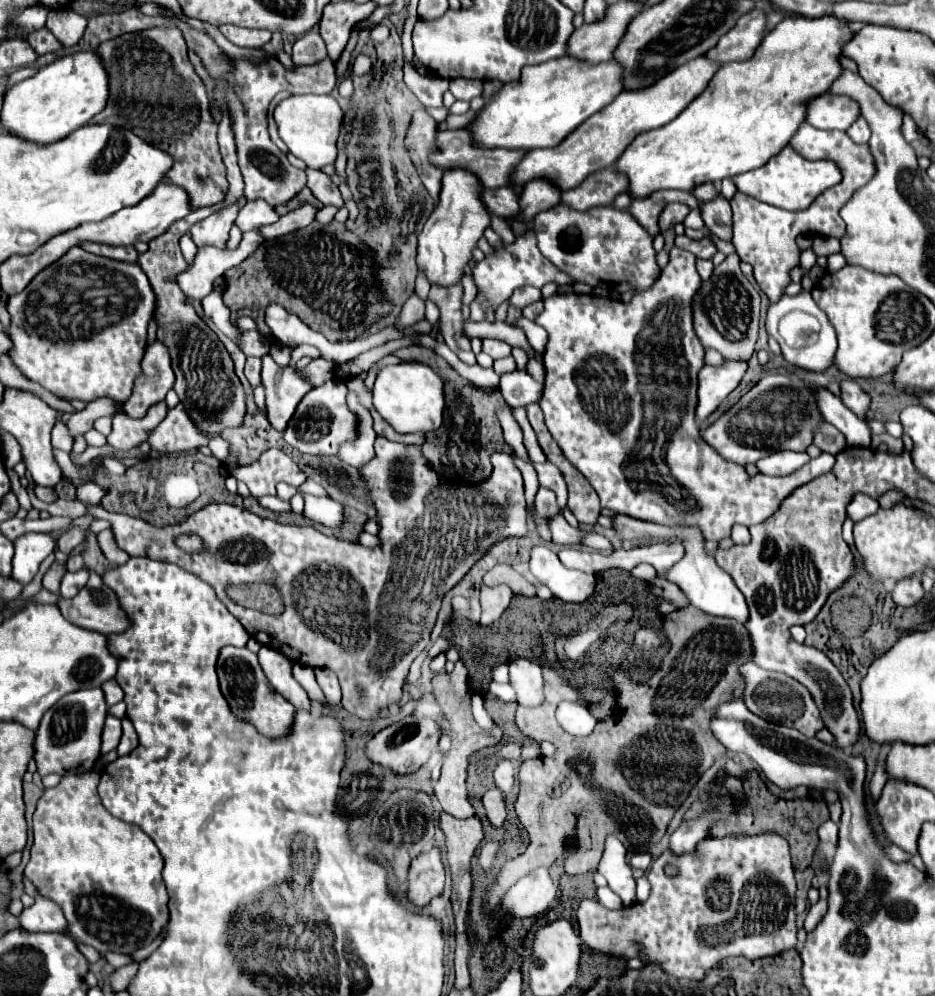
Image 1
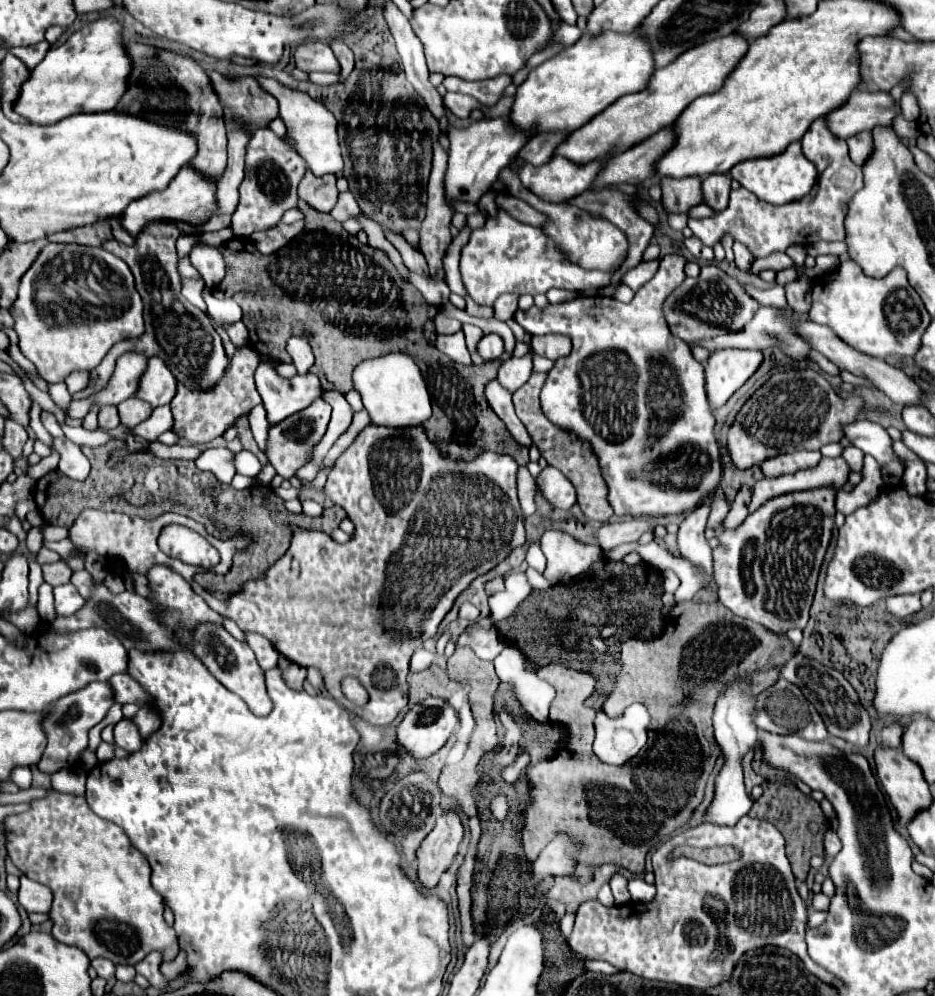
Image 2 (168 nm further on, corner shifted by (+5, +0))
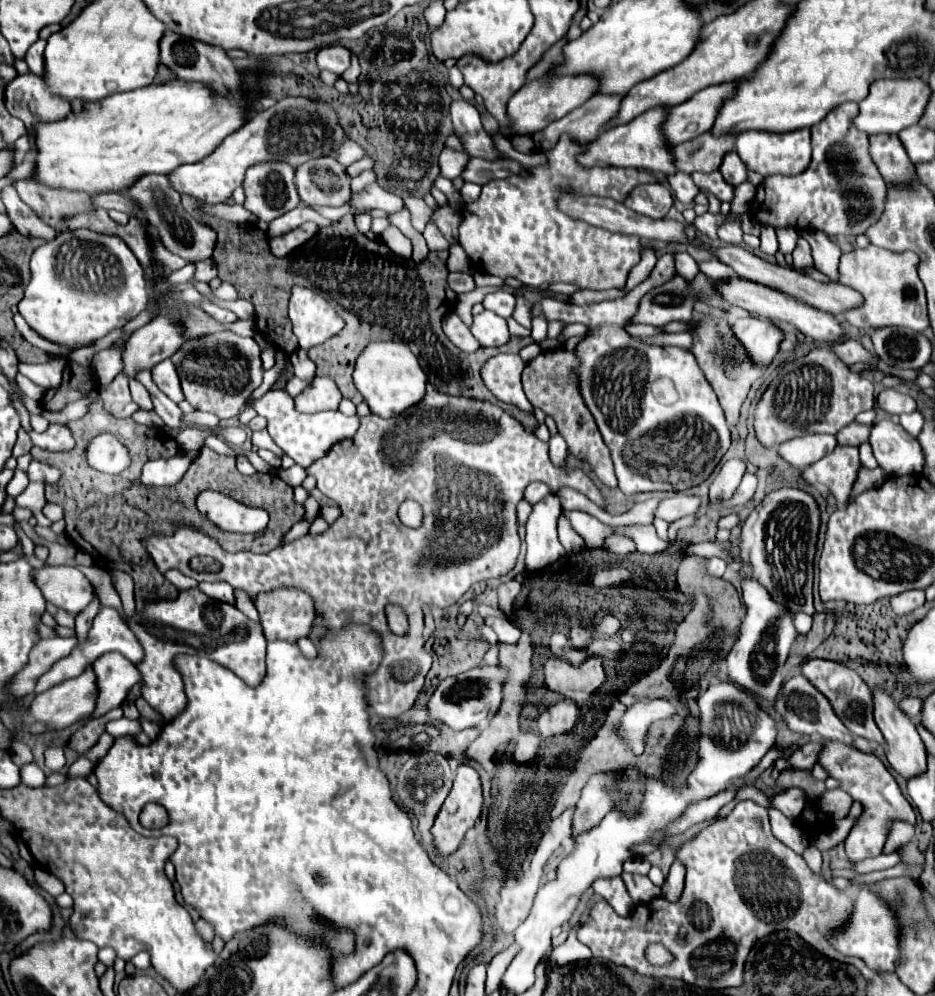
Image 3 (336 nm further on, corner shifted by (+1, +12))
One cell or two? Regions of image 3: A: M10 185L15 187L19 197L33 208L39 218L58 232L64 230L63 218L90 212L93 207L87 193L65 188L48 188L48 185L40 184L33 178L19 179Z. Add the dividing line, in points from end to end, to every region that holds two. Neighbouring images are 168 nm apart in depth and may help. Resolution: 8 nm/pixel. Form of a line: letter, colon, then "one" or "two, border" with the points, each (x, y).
A: one

